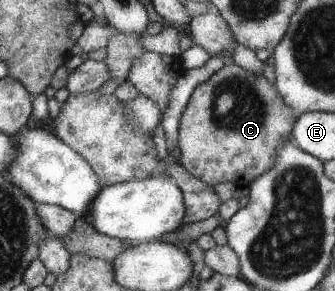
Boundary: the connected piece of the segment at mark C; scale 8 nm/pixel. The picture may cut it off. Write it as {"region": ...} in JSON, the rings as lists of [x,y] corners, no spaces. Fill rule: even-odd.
{"region":[[[225,61],[223,67],[220,67],[213,75],[209,76],[208,80],[201,82],[195,89],[193,89],[187,100],[186,106],[183,108],[181,115],[179,116],[177,133],[180,149],[180,165],[185,168],[187,173],[190,173],[193,177],[200,179],[202,182],[205,182],[210,186],[213,186],[216,183],[226,183],[230,181],[246,186],[251,180],[254,180],[255,177],[265,173],[267,169],[272,166],[275,148],[278,148],[278,145],[283,140],[289,139],[291,128],[296,119],[297,113],[285,104],[282,97],[274,88],[274,85],[269,85],[262,75],[255,75],[251,72],[244,71],[241,67],[234,64],[233,61]]]}

